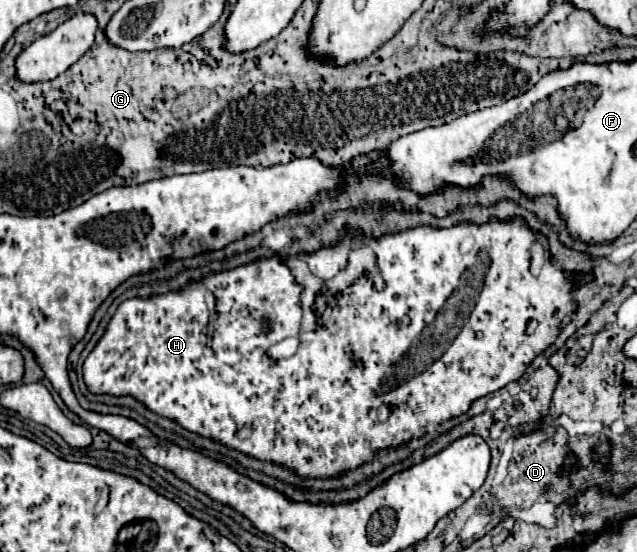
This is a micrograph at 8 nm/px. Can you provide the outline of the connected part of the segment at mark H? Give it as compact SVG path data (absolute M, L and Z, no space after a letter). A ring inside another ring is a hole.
M492 220L490 224L484 226L454 226L450 230L436 230L436 228L414 228L404 234L394 234L394 236L384 236L380 240L374 240L372 250L378 256L378 264L384 272L384 282L386 288L384 292L376 292L374 284L370 282L368 276L360 276L352 282L348 290L344 290L340 296L332 300L324 300L322 296L316 296L314 312L318 316L318 326L314 332L300 332L300 320L302 320L302 306L300 306L300 286L294 282L294 276L288 272L284 260L268 258L268 260L258 260L248 266L240 266L230 272L220 272L204 278L202 282L190 282L186 288L180 292L170 292L162 296L154 296L148 300L126 300L118 306L114 318L108 324L106 334L98 342L98 346L90 352L90 356L84 362L84 382L90 392L94 394L130 394L144 402L150 410L176 420L180 426L186 430L192 430L202 436L210 436L220 440L222 444L236 448L252 458L260 460L272 460L288 466L300 476L312 476L312 478L328 478L328 476L338 476L344 470L356 468L362 462L368 462L374 458L374 454L382 448L388 446L400 446L408 440L412 440L418 434L424 434L428 426L438 426L444 420L450 420L462 412L468 410L468 406L490 392L496 392L504 388L508 382L518 380L524 372L524 366L542 350L552 344L560 332L560 324L576 310L574 300L578 294L578 286L574 286L572 276L566 272L558 272L554 268L554 262L550 260L550 252L546 248L546 240L534 232L530 232L522 220L512 220L512 222L498 222ZM204 290L212 290L216 296L216 330L212 334L212 342L206 342L206 322L208 322L208 312L206 312L206 302L204 302ZM528 320L538 320L538 330L532 336L524 334L526 322ZM298 336L300 338L300 348L292 358L284 360L272 360L264 352L268 346L290 338ZM392 378L392 386L384 390L384 382ZM380 404L386 404L392 408L386 420L380 420ZM242 426L250 426L252 434L248 438L238 438L236 432Z

